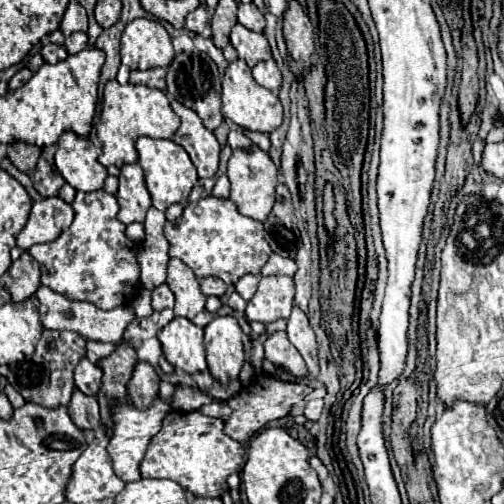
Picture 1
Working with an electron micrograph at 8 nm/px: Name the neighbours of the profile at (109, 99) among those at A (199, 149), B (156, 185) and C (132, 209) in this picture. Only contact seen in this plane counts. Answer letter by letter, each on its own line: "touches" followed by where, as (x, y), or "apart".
A: touches (176, 115)
B: touches (148, 137)
C: touches (128, 163)

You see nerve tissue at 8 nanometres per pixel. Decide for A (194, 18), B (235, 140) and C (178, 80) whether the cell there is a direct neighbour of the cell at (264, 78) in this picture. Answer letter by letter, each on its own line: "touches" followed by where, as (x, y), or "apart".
A: apart
B: apart
C: apart

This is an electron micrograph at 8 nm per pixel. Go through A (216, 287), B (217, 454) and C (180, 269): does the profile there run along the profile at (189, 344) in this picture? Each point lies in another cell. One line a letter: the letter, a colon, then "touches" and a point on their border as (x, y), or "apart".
A: apart
B: apart
C: touches (184, 317)

